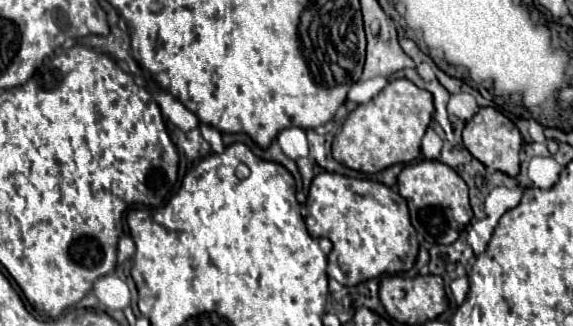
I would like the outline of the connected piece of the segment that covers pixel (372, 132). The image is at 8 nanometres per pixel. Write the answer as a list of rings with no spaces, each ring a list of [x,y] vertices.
[[[396,78],[370,102],[350,112],[332,142],[332,156],[336,162],[366,174],[376,174],[398,162],[412,162],[420,154],[420,140],[430,124],[432,112],[432,94],[428,90],[418,88],[408,78]]]

